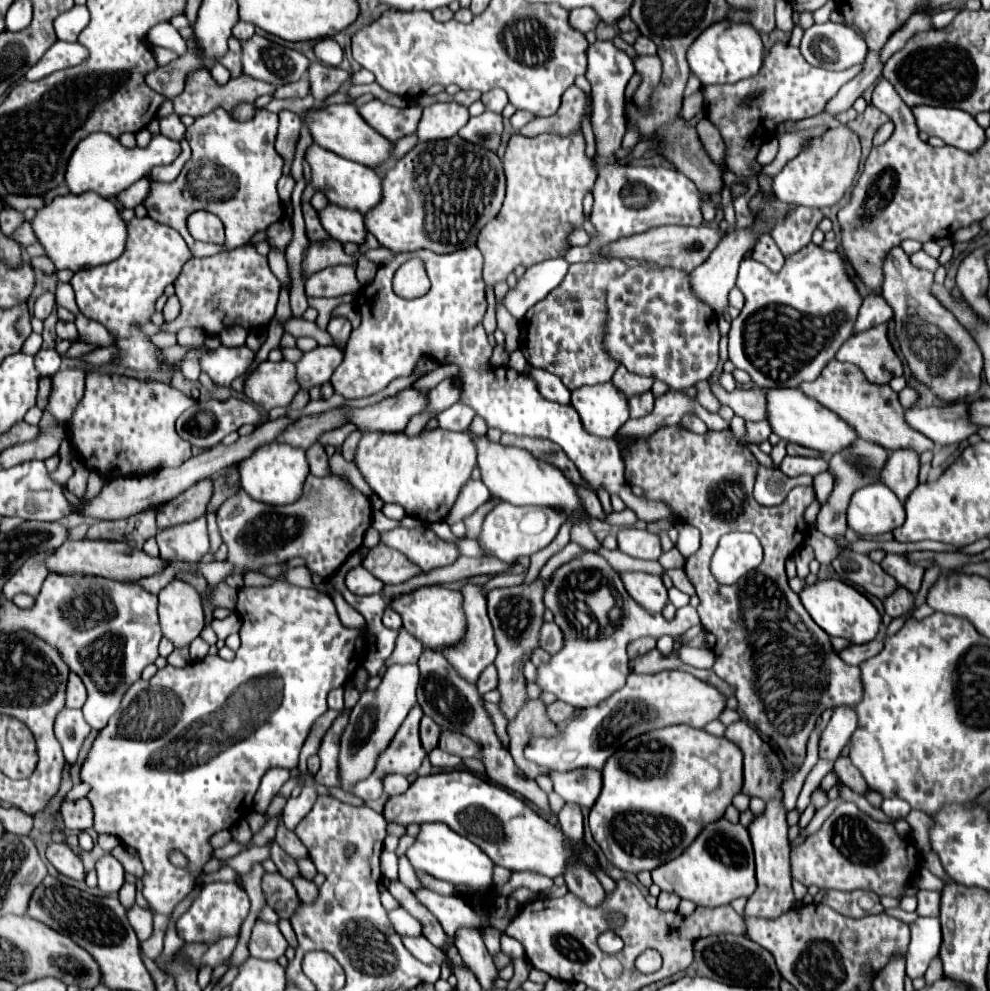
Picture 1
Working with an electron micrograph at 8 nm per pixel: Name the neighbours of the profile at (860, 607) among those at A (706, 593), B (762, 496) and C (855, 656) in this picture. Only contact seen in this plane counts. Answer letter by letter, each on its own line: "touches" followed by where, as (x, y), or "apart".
A: touches (812, 618)
B: apart
C: touches (864, 642)

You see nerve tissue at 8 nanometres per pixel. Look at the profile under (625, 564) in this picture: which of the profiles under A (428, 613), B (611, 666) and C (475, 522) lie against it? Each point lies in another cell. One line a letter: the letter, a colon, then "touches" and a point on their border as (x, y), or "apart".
A: apart
B: touches (606, 561)
C: apart

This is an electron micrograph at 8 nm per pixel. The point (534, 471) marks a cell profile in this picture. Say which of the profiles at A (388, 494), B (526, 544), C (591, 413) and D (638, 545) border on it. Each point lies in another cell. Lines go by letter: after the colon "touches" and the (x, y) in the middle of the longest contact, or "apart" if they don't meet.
A: touches (475, 451)
B: touches (535, 504)
C: apart
D: apart

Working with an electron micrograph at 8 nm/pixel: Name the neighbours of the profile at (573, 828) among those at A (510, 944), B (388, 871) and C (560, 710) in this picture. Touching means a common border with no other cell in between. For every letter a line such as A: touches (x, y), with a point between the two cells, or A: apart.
A: apart
B: apart
C: apart

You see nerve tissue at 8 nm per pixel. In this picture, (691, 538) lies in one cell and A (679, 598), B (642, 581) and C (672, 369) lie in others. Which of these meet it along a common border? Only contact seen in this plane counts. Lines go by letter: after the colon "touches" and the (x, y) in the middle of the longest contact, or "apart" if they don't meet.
A: apart
B: apart
C: apart

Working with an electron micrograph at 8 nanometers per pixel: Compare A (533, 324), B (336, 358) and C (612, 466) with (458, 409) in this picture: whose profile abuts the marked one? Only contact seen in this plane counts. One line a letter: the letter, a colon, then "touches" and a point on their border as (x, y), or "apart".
A: apart
B: apart
C: touches (468, 406)

